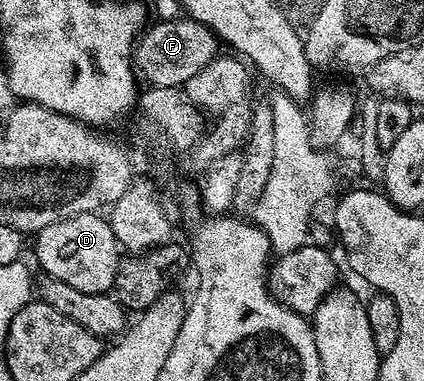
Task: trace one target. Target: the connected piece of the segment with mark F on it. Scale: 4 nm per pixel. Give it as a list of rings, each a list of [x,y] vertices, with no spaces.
[[[160,18],[156,25],[145,27],[141,31],[133,49],[132,63],[137,77],[145,85],[154,88],[178,88],[183,89],[184,83],[202,66],[206,66],[218,54],[218,37],[211,28],[205,24],[199,24],[191,18]]]

